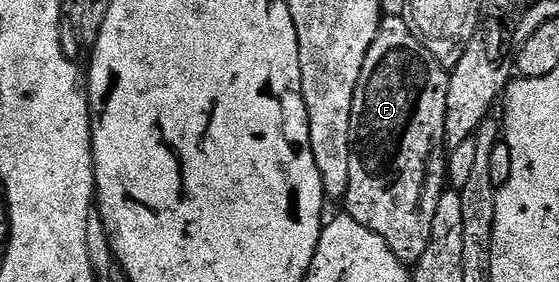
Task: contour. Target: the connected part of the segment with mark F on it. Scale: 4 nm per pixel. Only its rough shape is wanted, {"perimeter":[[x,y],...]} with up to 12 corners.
{"perimeter":[[385,16],[354,91],[343,212],[400,263],[446,189],[449,70]]}

